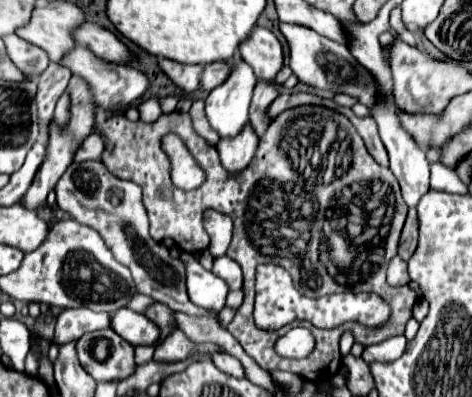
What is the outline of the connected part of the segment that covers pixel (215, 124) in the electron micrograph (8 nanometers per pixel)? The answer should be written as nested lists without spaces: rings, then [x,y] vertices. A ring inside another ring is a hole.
[[[238,54],[232,58],[232,64],[228,80],[206,98],[206,118],[220,138],[234,138],[248,124],[248,106],[256,86],[252,68]]]

